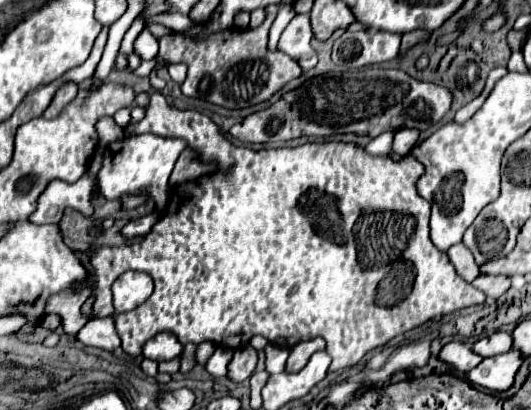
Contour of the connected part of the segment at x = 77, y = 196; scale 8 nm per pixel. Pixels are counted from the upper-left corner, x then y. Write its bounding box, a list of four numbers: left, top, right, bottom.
[30,146,106,224]

